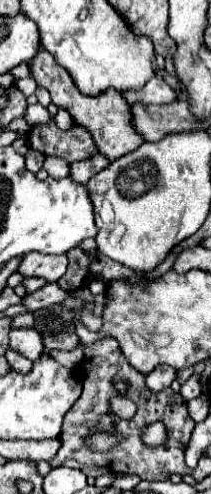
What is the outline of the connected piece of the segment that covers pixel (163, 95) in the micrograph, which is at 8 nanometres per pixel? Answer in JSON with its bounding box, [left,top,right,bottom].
[123,78,177,104]

